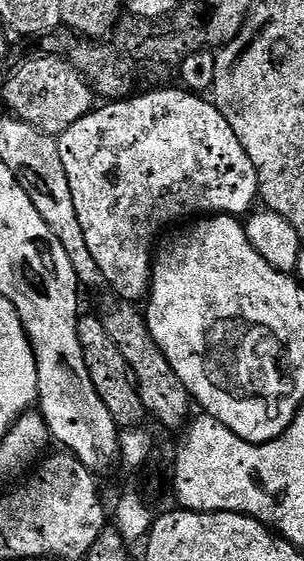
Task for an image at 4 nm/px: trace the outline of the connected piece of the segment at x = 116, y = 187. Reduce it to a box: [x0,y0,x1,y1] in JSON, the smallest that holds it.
[57,87,259,305]

